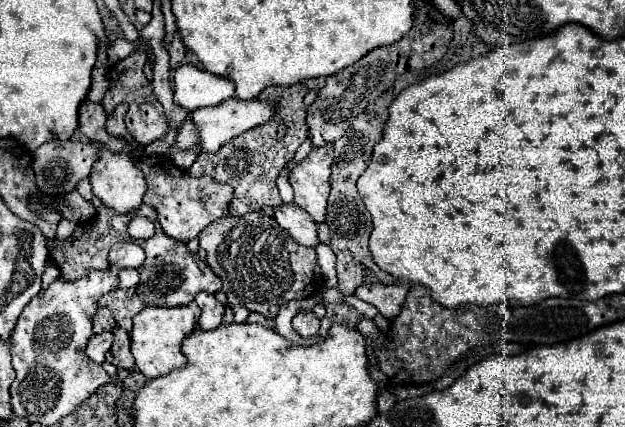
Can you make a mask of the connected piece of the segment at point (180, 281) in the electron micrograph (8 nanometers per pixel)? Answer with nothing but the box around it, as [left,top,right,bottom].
[98,204,222,332]

